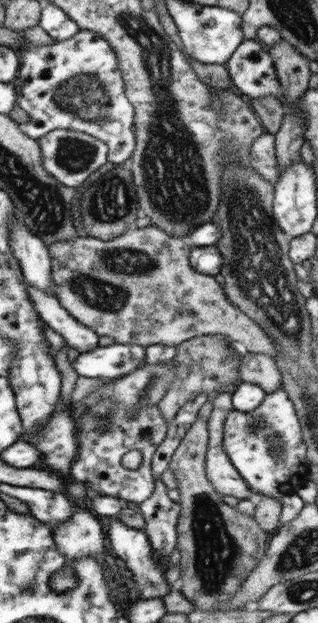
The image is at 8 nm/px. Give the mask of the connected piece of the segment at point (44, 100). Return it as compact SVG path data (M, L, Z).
M80 30L66 41L36 46L24 40L16 49L21 59L17 78L24 87L19 104L31 119L19 124L25 134L38 141L58 128L81 131L107 143L112 163L124 163L133 157L134 108L125 96L115 51L103 35Z

